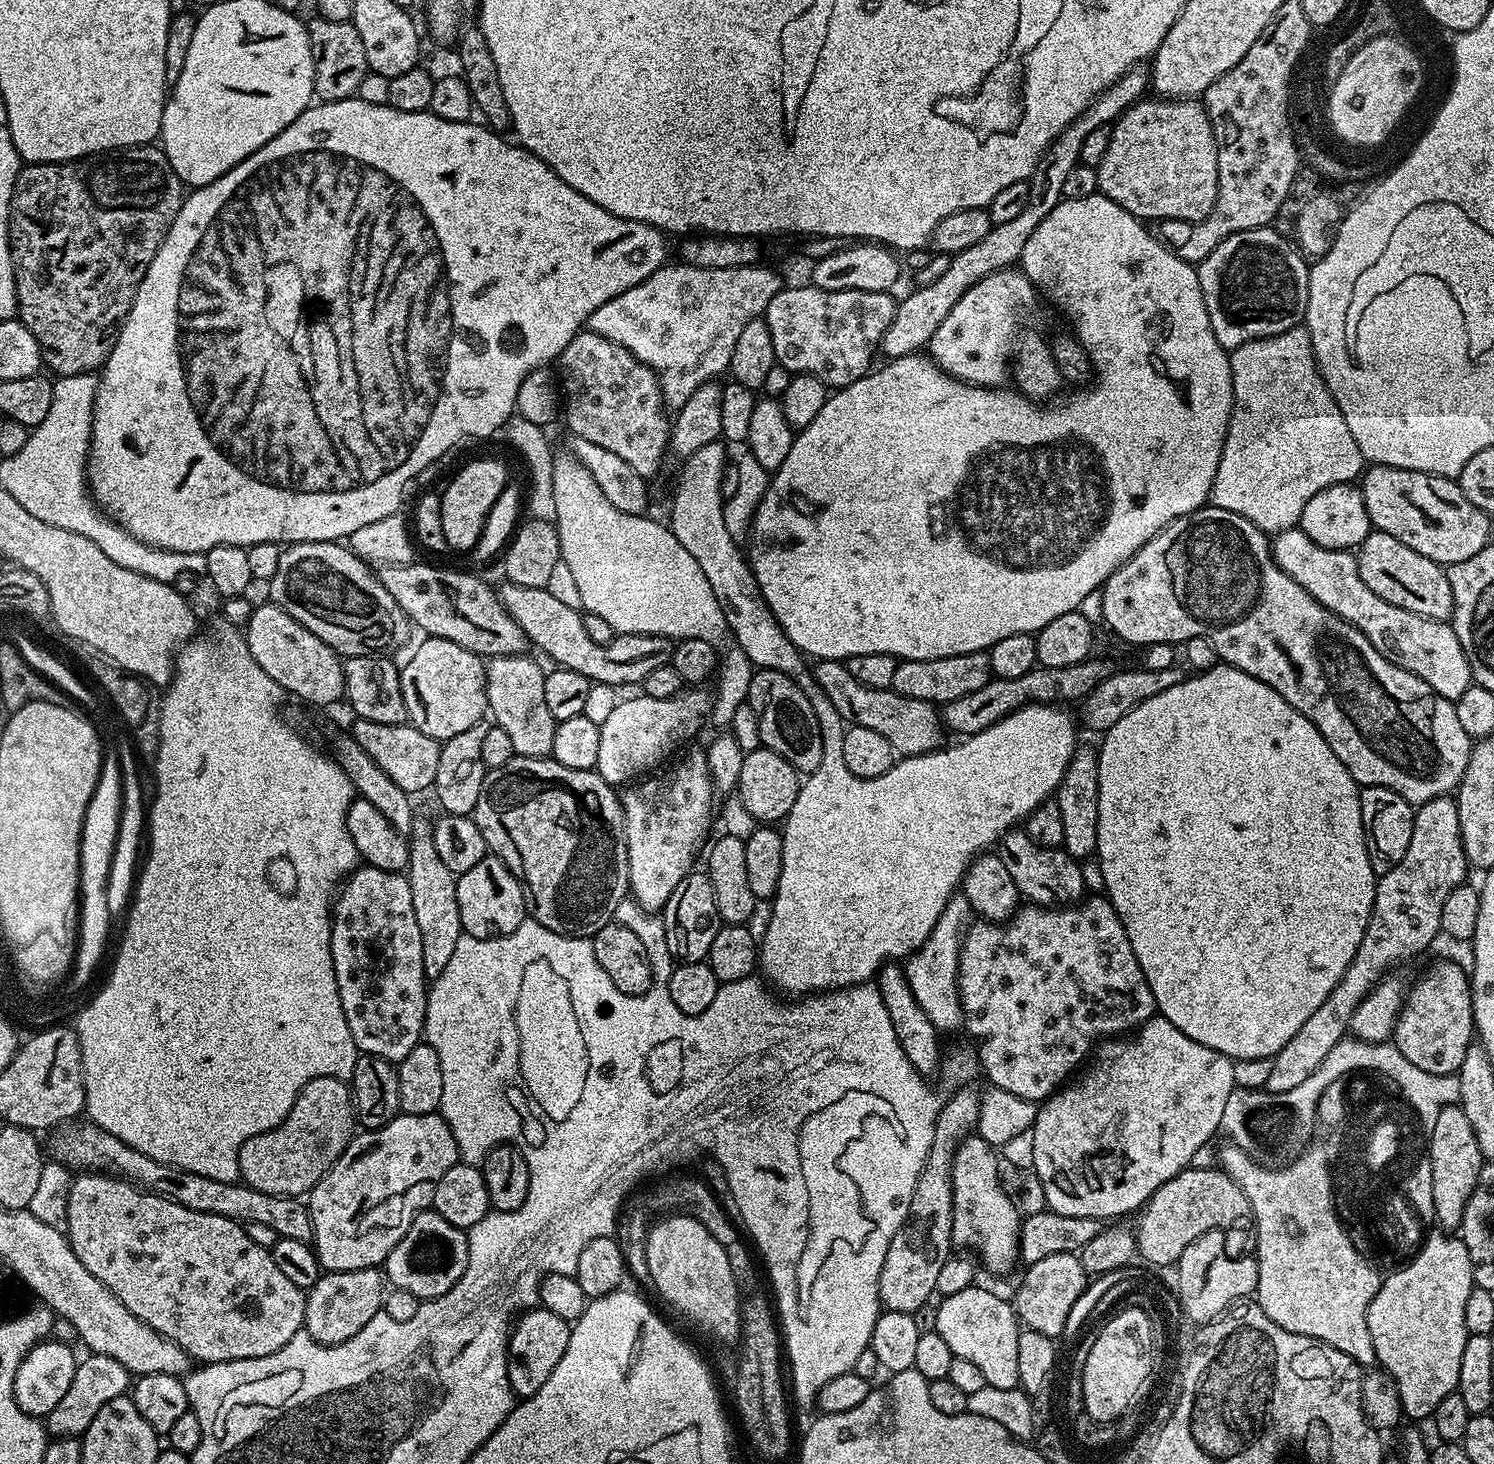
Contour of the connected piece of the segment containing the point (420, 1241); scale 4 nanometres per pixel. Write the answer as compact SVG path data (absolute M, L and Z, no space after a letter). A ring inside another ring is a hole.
M425 1210L419 1212L414 1222L410 1222L410 1230L406 1230L398 1246L390 1250L382 1268L386 1273L387 1283L392 1288L406 1290L406 1294L414 1294L414 1298L423 1302L437 1300L439 1296L450 1291L458 1278L466 1274L467 1265L467 1231L458 1226L450 1226L450 1222L446 1222L446 1218L442 1218L437 1212Z

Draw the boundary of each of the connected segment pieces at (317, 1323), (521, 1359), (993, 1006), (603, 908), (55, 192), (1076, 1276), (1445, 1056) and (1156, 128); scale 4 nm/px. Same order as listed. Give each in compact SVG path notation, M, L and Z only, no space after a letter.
M379 1267L324 1272L316 1279L314 1286L307 1289L303 1331L308 1332L310 1338L314 1338L319 1344L341 1344L354 1338L354 1334L358 1334L358 1330L362 1330L362 1326L366 1326L366 1322L374 1318L374 1314L382 1311L386 1295L385 1284L385 1277Z
M542 1306L519 1313L508 1338L508 1378L517 1397L527 1398L542 1390L542 1382L546 1382L554 1366L562 1362L571 1333L569 1321L558 1318L558 1314L550 1314L550 1310Z
M1100 894L1079 901L1078 906L1020 906L1017 907L1012 919L1005 924L973 923L964 933L964 943L960 954L960 999L964 1006L963 1027L968 1028L970 1035L976 1036L977 1044L974 1044L974 1048L978 1053L983 1075L985 1077L988 1075L987 1083L994 1088L1010 1090L1010 1094L1018 1094L1018 1098L1037 1102L1047 1100L1053 1092L1057 1091L1073 1075L1071 1072L1076 1067L1079 1069L1089 1059L1097 1042L1131 1033L1151 1016L1157 1015L1154 994L1142 974L1142 966L1138 966L1138 958L1134 958L1134 946L1130 946L1130 938L1126 938L1126 930L1114 906Z
M513 756L506 766L498 766L485 771L484 781L482 782L482 794L478 794L478 806L474 813L474 819L478 830L482 830L482 838L486 838L486 846L489 853L500 857L500 860L518 878L522 886L524 895L524 906L527 915L536 920L546 930L554 930L554 934L563 936L583 936L591 938L602 930L602 926L613 923L616 911L621 911L628 890L628 847L626 846L626 830L624 829L624 811L620 805L620 798L617 789L606 783L595 770L570 770L570 766L562 766L558 761L551 758L539 756L530 758L529 756Z
M156 146L118 148L82 160L65 160L63 164L28 164L21 167L12 191L12 209L8 215L8 244L12 247L18 319L28 327L30 334L34 334L34 338L38 338L40 351L44 354L43 367L49 373L56 372L55 375L61 377L83 372L95 373L104 367L104 362L116 341L116 335L120 332L120 326L134 302L138 286L150 262L158 254L180 205L184 203L185 195L185 189L181 185L178 174L174 174L168 157Z
M1075 1252L1050 1254L1050 1258L1042 1258L1042 1262L1027 1265L1024 1277L1016 1288L1014 1307L1016 1315L1024 1328L1038 1330L1038 1334L1046 1334L1053 1338L1065 1335L1066 1318L1070 1318L1070 1310L1074 1310L1074 1302L1088 1287L1090 1277L1082 1270L1082 1262Z
M1440 960L1437 964L1430 965L1407 989L1400 1016L1396 1020L1394 1043L1407 1060L1414 1062L1418 1070L1426 1070L1426 1074L1450 1076L1459 1073L1466 1058L1466 1050L1474 1044L1472 985L1469 973L1465 969L1463 972L1452 960Z
M1144 98L1133 104L1111 125L1112 137L1110 138L1110 146L1106 146L1106 154L1102 154L1102 162L1095 169L1098 174L1099 195L1110 198L1118 206L1125 208L1131 216L1135 216L1144 222L1149 222L1148 220L1153 220L1153 222L1162 220L1197 222L1196 220L1206 219L1208 215L1211 217L1216 206L1216 195L1218 194L1218 146L1216 145L1214 130L1212 129L1207 110L1204 108L1203 103L1197 102L1192 98L1148 99Z

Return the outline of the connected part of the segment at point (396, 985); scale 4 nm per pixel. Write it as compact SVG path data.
M371 866L357 867L346 883L339 889L332 909L332 937L330 938L330 950L334 962L334 974L338 982L338 994L342 998L342 1010L346 1014L346 1026L350 1026L350 1034L354 1038L357 1049L365 1056L377 1056L383 1060L399 1062L414 1050L414 1046L421 1043L424 1034L424 1015L428 1005L428 989L422 966L422 934L418 934L418 918L414 918L414 902L410 898L410 882L407 875L398 872L378 870Z

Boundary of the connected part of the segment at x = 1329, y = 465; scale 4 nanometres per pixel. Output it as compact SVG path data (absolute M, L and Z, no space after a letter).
M1297 326L1277 336L1246 342L1242 346L1231 349L1230 359L1232 362L1232 417L1228 423L1228 433L1224 439L1222 458L1218 462L1218 470L1214 474L1210 504L1213 508L1242 514L1242 518L1254 522L1254 526L1258 526L1266 534L1277 534L1299 525L1302 512L1314 494L1318 494L1320 490L1325 490L1328 486L1335 484L1353 483L1365 471L1366 461L1364 455L1358 450L1358 442L1354 442L1354 434L1350 434L1350 430L1346 426L1346 418L1342 418L1342 410L1338 410L1324 377L1320 375L1320 367L1316 365L1316 355L1312 353L1312 339L1307 327Z

